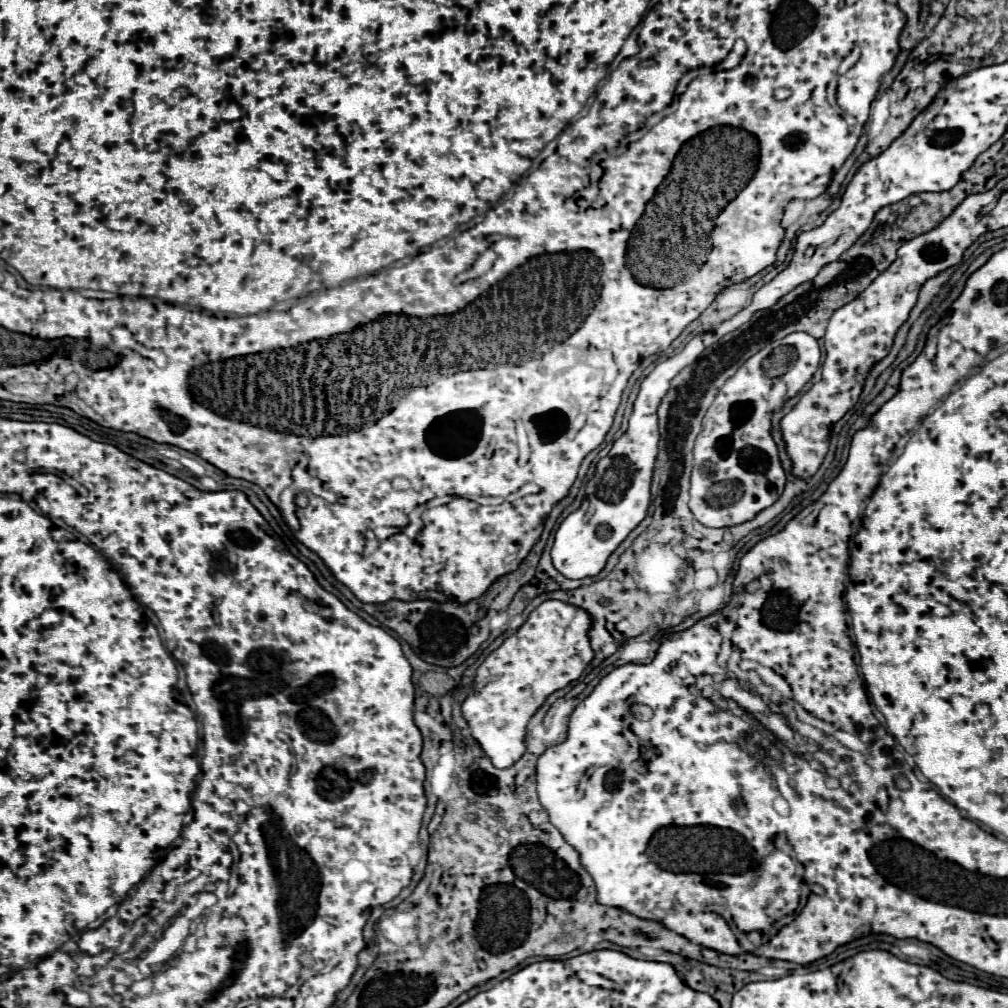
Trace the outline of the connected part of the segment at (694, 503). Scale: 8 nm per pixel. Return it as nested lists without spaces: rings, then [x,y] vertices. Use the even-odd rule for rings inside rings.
[[[795,332],[783,340],[769,342],[719,390],[703,418],[703,430],[693,450],[695,468],[691,474],[689,510],[703,526],[737,526],[753,520],[761,510],[777,502],[785,490],[787,476],[771,436],[771,418],[813,378],[819,360],[817,340],[805,332]]]

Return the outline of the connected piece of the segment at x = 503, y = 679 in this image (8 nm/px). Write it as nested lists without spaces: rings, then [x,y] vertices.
[[[545,600],[529,614],[527,622],[505,638],[477,668],[473,692],[463,702],[461,710],[471,728],[471,736],[497,768],[507,768],[523,756],[525,726],[531,716],[549,694],[579,680],[593,660],[595,654],[587,636],[589,628],[591,616],[583,608],[559,600]]]

